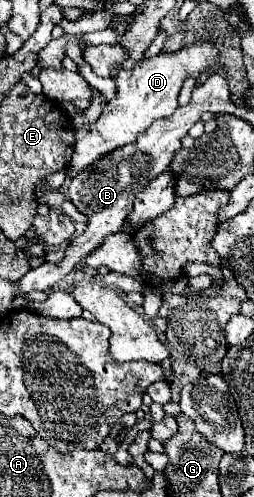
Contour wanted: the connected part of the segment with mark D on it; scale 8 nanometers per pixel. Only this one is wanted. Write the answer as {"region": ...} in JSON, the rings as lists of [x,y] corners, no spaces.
{"region":[[[212,39],[200,41],[196,45],[184,47],[178,53],[164,55],[152,59],[142,59],[134,69],[126,71],[120,69],[116,77],[116,97],[106,103],[102,115],[90,123],[76,129],[76,143],[74,143],[74,155],[72,161],[66,167],[68,177],[76,177],[80,171],[90,167],[94,161],[102,159],[104,155],[112,153],[114,149],[120,149],[128,143],[134,143],[140,133],[144,133],[156,119],[166,117],[174,113],[176,109],[176,97],[186,77],[200,77],[202,73],[210,71],[214,67],[218,49],[212,45]]]}

